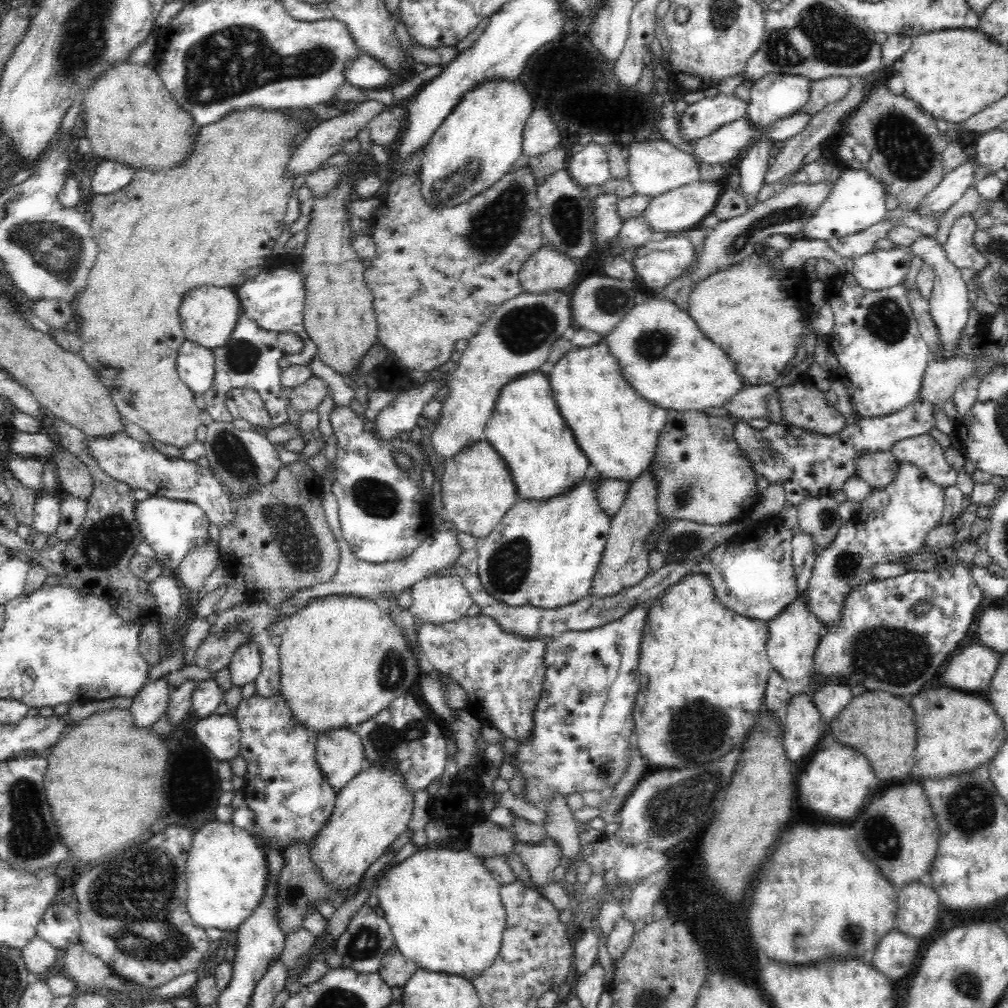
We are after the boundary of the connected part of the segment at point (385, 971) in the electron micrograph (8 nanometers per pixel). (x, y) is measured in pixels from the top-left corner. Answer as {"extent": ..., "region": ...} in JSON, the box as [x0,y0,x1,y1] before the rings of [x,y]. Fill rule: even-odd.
{"extent":[377,946,418,987],"region":[[[394,946],[384,953],[377,972],[391,987],[402,987],[418,968],[414,961],[408,960]]]}

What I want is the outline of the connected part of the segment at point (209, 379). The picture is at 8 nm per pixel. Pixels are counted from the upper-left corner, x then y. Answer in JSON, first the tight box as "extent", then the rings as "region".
{"extent":[176,339,215,394],"region":[[[185,339],[176,358],[180,380],[194,393],[205,394],[214,384],[215,360],[211,349]]]}

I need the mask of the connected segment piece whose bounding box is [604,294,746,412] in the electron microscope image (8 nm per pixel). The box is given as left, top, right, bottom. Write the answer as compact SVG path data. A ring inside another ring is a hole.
M658 294L636 305L605 337L625 381L644 399L666 410L702 411L723 406L746 386L731 360L702 332L693 318Z

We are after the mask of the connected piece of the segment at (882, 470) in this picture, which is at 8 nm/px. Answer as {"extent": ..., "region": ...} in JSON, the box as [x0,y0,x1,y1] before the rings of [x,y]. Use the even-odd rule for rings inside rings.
{"extent":[857,451,900,488],"region":[[[874,451],[857,459],[857,475],[872,488],[890,486],[898,474],[900,463],[890,451]]]}

